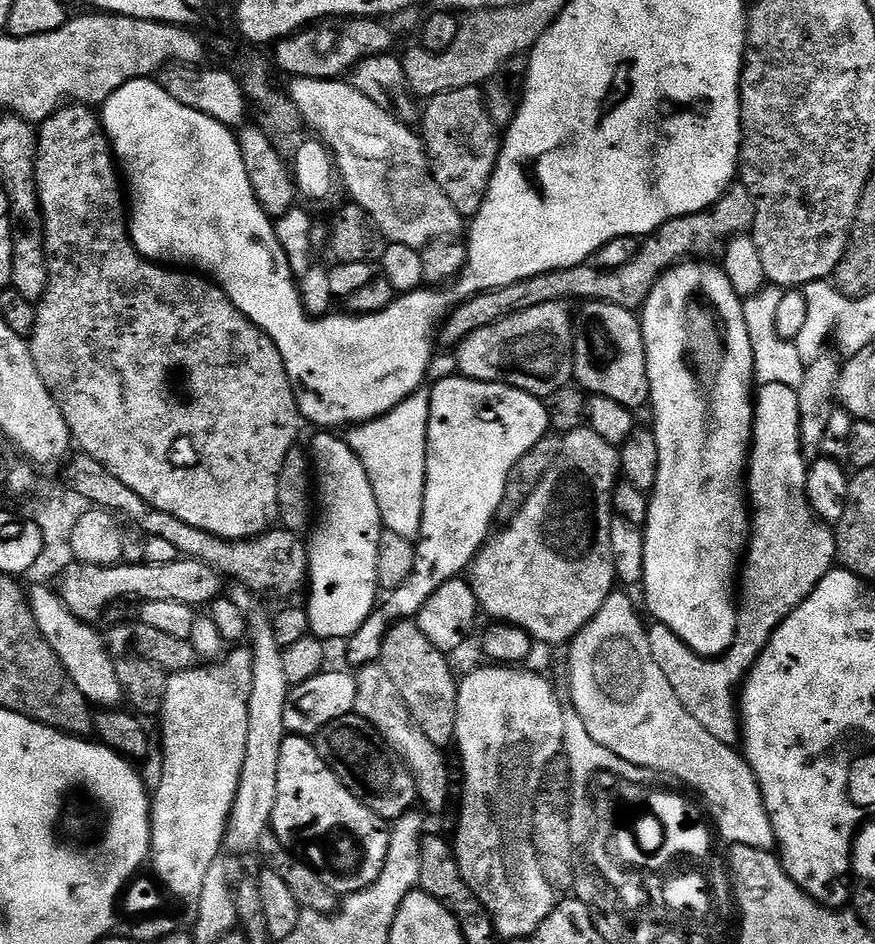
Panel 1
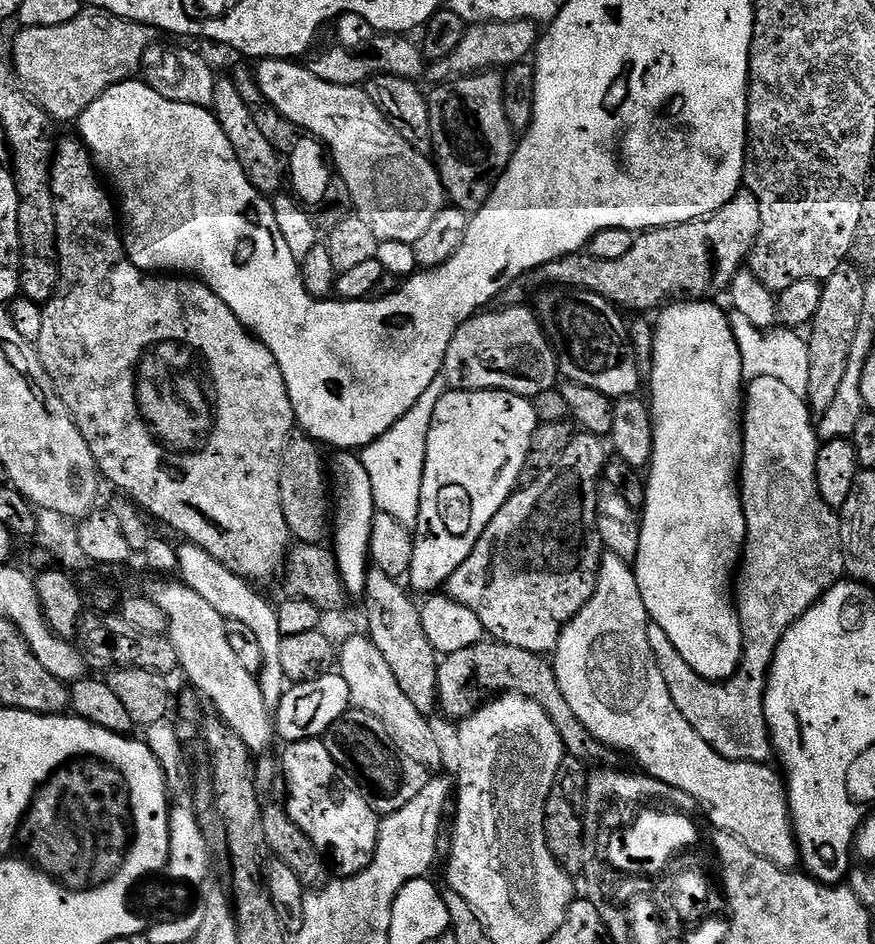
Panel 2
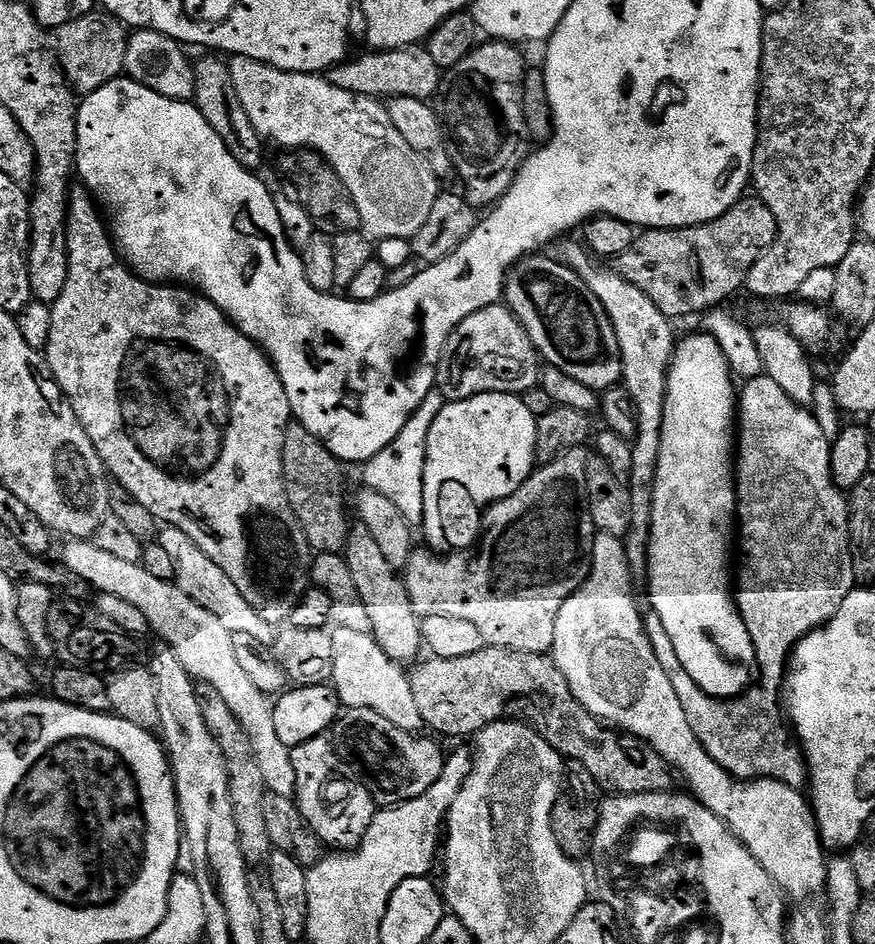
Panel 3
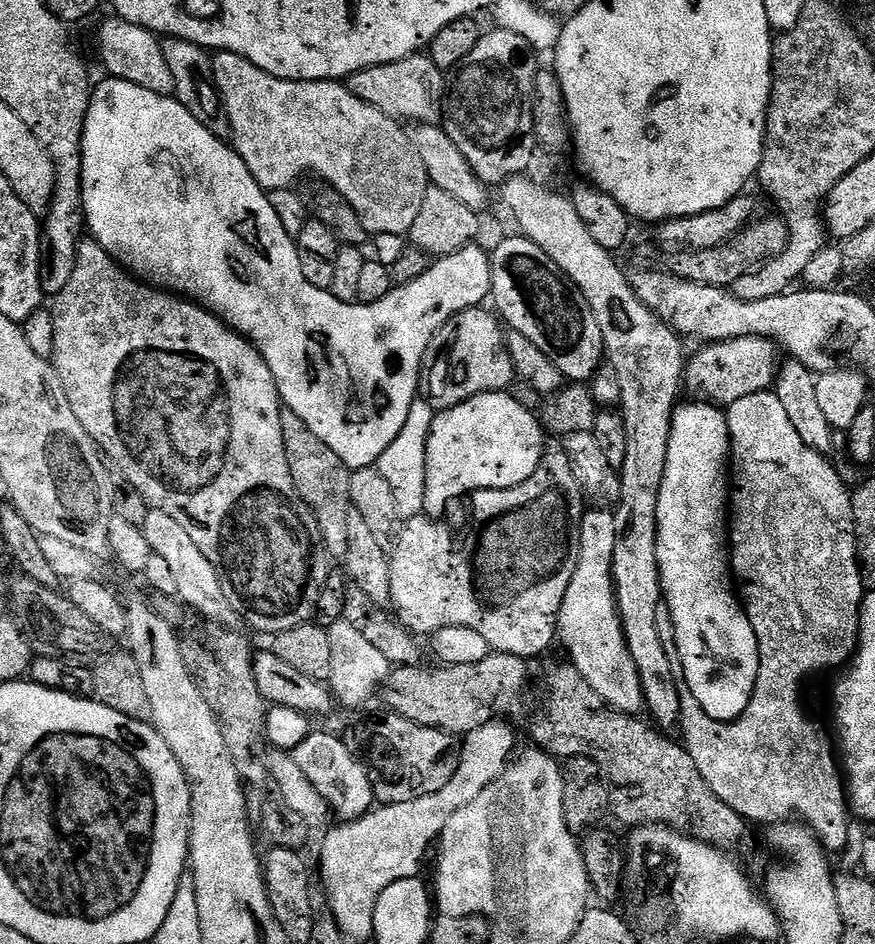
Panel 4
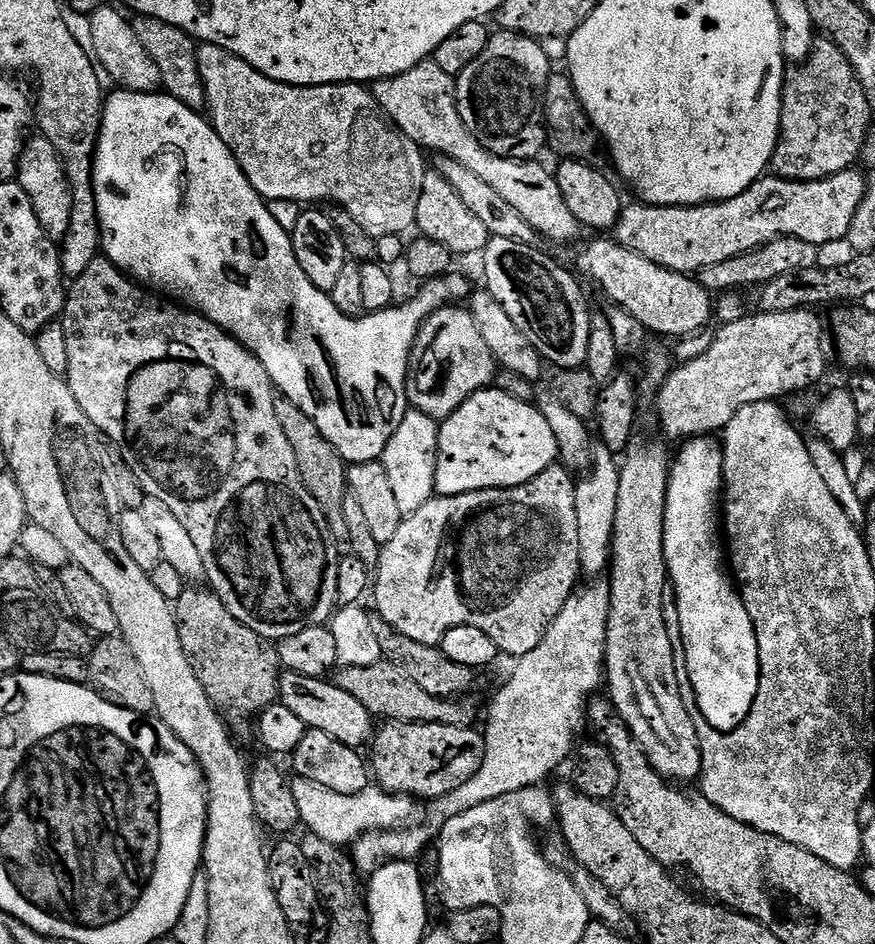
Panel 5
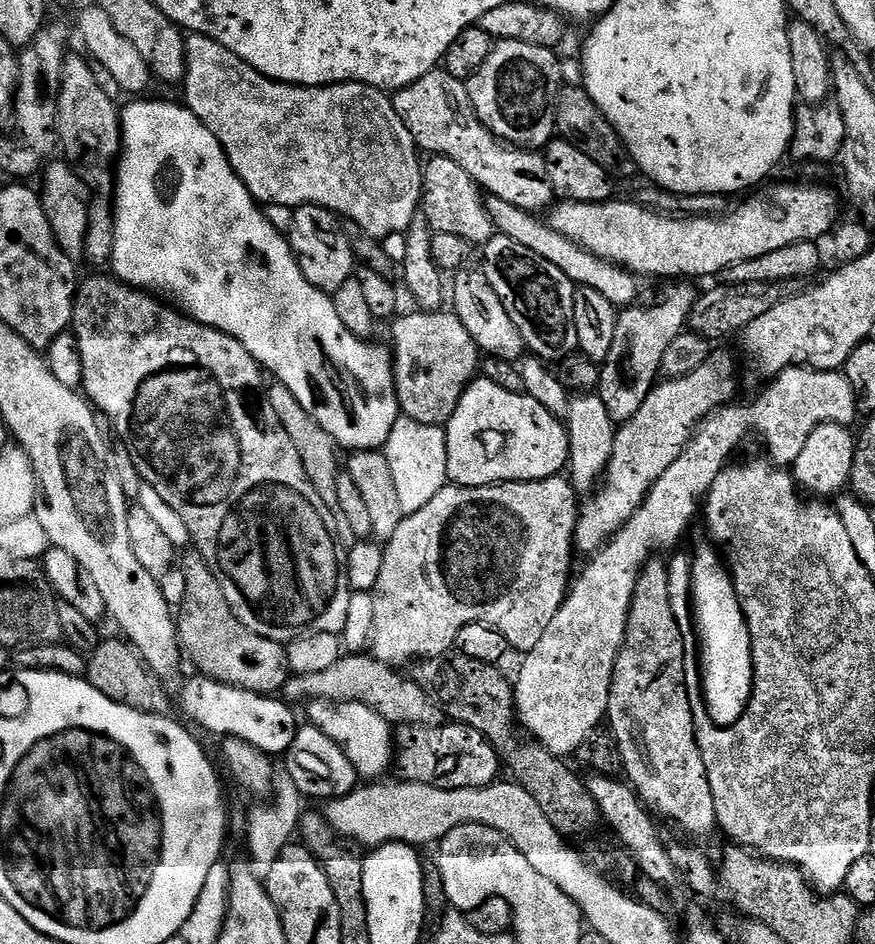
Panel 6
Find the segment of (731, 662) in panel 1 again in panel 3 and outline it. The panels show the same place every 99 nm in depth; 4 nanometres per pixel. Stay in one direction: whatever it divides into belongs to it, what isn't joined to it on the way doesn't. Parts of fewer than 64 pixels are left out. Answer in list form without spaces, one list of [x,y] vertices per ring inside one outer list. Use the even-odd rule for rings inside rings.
[[[756,376],[749,379],[743,386],[745,388],[742,388],[738,396],[738,451],[734,456],[734,475],[736,477],[735,523],[738,525],[738,552],[739,548],[741,552],[740,573],[737,576],[735,573],[734,576],[734,599],[742,622],[746,622],[746,630],[754,642],[754,654],[758,657],[758,675],[751,687],[747,689],[746,694],[741,694],[730,700],[720,700],[716,696],[708,696],[696,685],[694,678],[690,678],[690,674],[686,674],[686,670],[682,670],[682,662],[678,662],[678,654],[674,654],[674,642],[670,642],[670,634],[666,634],[666,626],[662,626],[662,618],[658,618],[656,612],[649,611],[644,616],[644,629],[648,632],[650,646],[654,646],[654,655],[658,658],[658,662],[662,662],[662,670],[666,670],[666,674],[670,678],[670,686],[674,686],[674,694],[678,694],[678,702],[682,702],[682,711],[690,722],[690,730],[694,730],[694,734],[706,750],[706,754],[718,766],[722,766],[722,770],[726,770],[735,779],[777,780],[778,782],[786,782],[792,788],[803,789],[809,783],[808,766],[801,745],[794,742],[794,732],[790,727],[789,717],[786,715],[786,700],[784,697],[786,681],[790,675],[792,653],[796,651],[796,646],[800,640],[804,636],[810,635],[816,628],[824,627],[829,620],[832,620],[838,614],[838,606],[842,606],[842,602],[846,602],[846,598],[852,593],[852,589],[857,587],[848,534],[849,501],[846,499],[845,493],[837,488],[832,480],[832,471],[830,470],[832,446],[825,434],[822,434],[822,429],[813,413],[794,403],[782,390],[782,386],[778,386],[778,382],[774,382],[774,378],[769,376]]]

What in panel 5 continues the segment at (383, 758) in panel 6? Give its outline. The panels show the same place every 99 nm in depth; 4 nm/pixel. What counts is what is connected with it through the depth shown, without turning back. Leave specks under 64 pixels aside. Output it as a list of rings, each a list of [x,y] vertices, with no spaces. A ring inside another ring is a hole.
[[[287,670],[280,674],[279,703],[291,710],[297,718],[302,718],[305,729],[330,734],[338,742],[357,750],[363,749],[371,741],[374,735],[374,718],[358,702],[358,698],[346,694],[331,679],[328,678],[306,678],[302,674],[294,674]]]

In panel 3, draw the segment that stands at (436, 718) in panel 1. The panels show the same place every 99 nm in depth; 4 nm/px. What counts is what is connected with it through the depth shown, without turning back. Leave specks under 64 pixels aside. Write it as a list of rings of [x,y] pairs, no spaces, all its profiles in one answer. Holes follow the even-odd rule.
[[[359,522],[349,527],[348,547],[344,549],[342,555],[350,566],[354,586],[358,586],[358,598],[362,598],[362,606],[366,606],[366,614],[370,614],[371,636],[378,642],[378,646],[382,646],[384,653],[393,662],[401,666],[411,665],[417,659],[415,656],[422,652],[421,617],[417,616],[414,610],[401,573],[392,568],[390,562],[386,562],[386,557],[368,527]]]

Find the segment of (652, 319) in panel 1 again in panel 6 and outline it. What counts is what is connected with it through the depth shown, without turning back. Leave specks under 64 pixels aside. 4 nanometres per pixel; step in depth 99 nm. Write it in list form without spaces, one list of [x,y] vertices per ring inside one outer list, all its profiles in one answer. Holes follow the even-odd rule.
[[[707,547],[690,556],[690,608],[696,611],[696,636],[700,639],[700,672],[704,675],[702,699],[713,724],[718,728],[729,728],[742,718],[752,693],[752,640],[725,561],[715,547]]]

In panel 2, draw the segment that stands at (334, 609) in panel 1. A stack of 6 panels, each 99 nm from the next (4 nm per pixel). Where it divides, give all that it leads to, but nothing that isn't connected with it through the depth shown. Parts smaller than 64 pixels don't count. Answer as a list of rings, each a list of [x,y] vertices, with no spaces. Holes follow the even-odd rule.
[[[340,450],[330,460],[330,488],[334,493],[334,527],[330,532],[330,547],[336,553],[336,565],[340,571],[340,581],[344,583],[344,591],[349,597],[363,597],[364,587],[370,571],[370,530],[374,530],[376,503],[374,490],[370,486],[370,474],[366,474],[366,466],[362,466],[359,455],[352,450]]]

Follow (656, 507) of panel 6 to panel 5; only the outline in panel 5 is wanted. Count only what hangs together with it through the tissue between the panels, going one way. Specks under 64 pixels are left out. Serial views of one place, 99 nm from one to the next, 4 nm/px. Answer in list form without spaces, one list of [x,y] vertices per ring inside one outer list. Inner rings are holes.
[[[607,579],[593,580],[596,580],[593,584],[577,587],[546,630],[542,642],[515,661],[516,669],[493,698],[488,725],[482,728],[482,766],[478,766],[478,774],[470,782],[462,782],[458,790],[431,805],[436,826],[443,826],[450,818],[494,798],[539,785],[564,759],[565,763],[573,755],[576,731],[585,723],[588,701],[595,693],[592,691],[599,684],[601,687],[606,672],[604,647],[610,586]]]

